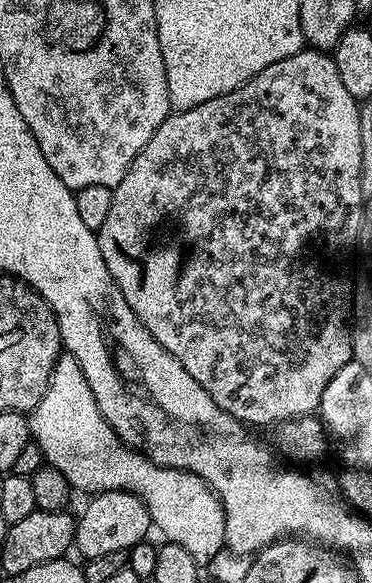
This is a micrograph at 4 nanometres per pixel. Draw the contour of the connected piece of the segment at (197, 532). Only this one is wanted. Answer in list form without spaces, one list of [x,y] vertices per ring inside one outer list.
[[[64,351],[59,354],[53,367],[53,375],[49,375],[49,387],[45,387],[45,395],[41,395],[41,403],[37,403],[37,407],[29,415],[29,420],[32,442],[41,447],[44,462],[61,471],[61,475],[65,475],[65,479],[71,484],[72,490],[79,492],[80,489],[81,492],[87,493],[86,495],[105,491],[129,491],[145,503],[152,526],[156,530],[160,529],[167,541],[185,547],[185,551],[189,551],[195,561],[206,563],[213,560],[219,552],[224,552],[225,515],[219,496],[197,475],[180,469],[161,467],[138,449],[132,449],[115,434],[105,415],[101,415],[101,407],[97,407],[97,399],[93,399],[93,391],[89,391],[89,383],[85,383],[85,371],[81,371],[72,353]]]

